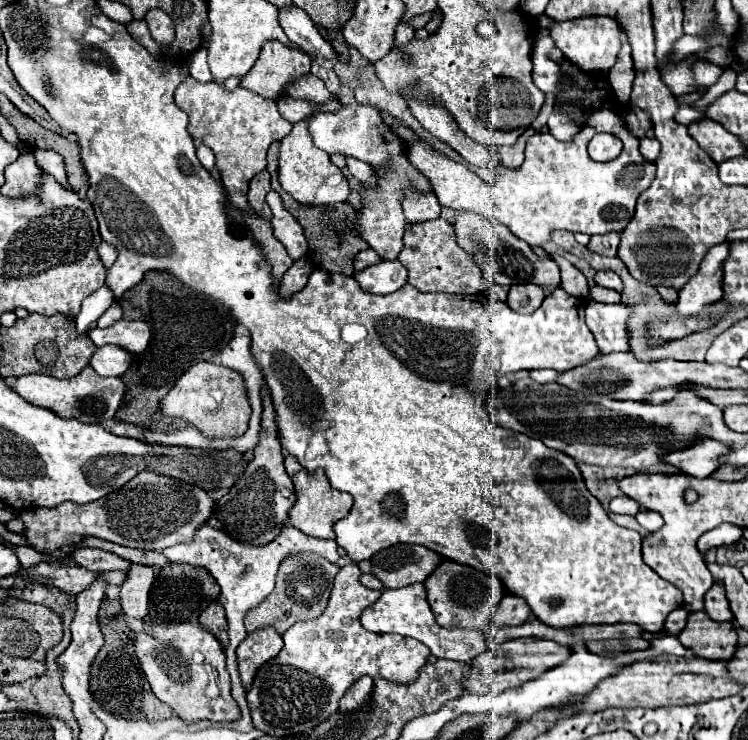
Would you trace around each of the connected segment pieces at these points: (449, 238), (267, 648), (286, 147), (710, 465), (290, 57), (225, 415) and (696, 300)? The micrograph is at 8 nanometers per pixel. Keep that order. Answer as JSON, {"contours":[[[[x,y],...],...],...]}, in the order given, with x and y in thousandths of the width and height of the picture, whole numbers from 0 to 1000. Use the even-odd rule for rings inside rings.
{"contours":[[[[594,295],[545,303],[543,316],[540,316],[540,335],[532,351],[545,365],[545,384],[559,389],[561,395],[642,397],[652,392],[652,381],[647,381],[647,370],[642,370],[642,362],[610,330],[604,303],[596,300]],[[556,332],[564,332],[564,335],[556,338]]],[[[364,849],[345,851],[326,862],[326,868],[316,878],[316,886],[318,886],[321,919],[329,935],[334,932],[345,903],[361,889],[366,889],[374,878],[377,878],[377,862]]],[[[412,159],[393,168],[390,178],[374,195],[374,214],[372,214],[372,243],[377,254],[401,276],[422,278],[422,276],[447,276],[460,273],[468,265],[468,251],[463,238],[452,224],[444,222],[441,208],[422,200],[417,184],[412,181]]],[[[939,592],[933,595],[925,605],[912,608],[912,611],[898,611],[896,616],[890,616],[890,624],[909,632],[912,638],[930,643],[930,646],[947,646],[960,630],[960,616],[971,614],[971,603],[957,597],[957,595],[947,595]]],[[[358,54],[348,68],[348,76],[337,95],[324,105],[321,116],[332,119],[353,132],[374,132],[382,114],[404,100],[414,97],[412,73],[393,68],[372,54]]],[[[265,489],[246,503],[235,522],[219,535],[219,549],[214,549],[222,562],[238,562],[249,570],[265,576],[275,589],[321,589],[332,581],[332,568],[337,562],[337,549],[332,543],[332,530],[324,505],[305,500],[283,489]]],[[[965,327],[963,332],[955,332],[952,343],[941,349],[941,359],[936,359],[936,370],[925,376],[906,397],[909,405],[904,411],[904,419],[914,427],[930,427],[939,424],[947,414],[952,414],[957,405],[965,403],[965,378],[968,365],[965,357],[973,349],[973,332],[976,327]]]]}

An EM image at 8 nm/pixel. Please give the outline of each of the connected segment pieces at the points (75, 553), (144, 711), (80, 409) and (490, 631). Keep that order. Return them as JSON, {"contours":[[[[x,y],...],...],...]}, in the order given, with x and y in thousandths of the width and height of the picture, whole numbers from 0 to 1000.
{"contours":[[[[102,738],[94,749],[96,759],[123,770],[123,773],[144,773],[144,770],[171,770],[174,759],[163,757],[160,751],[150,749],[150,746],[139,746],[139,743],[128,743],[128,741],[112,741],[112,738]]],[[[142,808],[134,819],[131,838],[134,838],[134,851],[139,857],[139,873],[128,884],[120,905],[120,935],[126,946],[139,959],[163,970],[225,970],[230,959],[206,941],[187,905],[187,897],[182,895],[182,886],[176,881],[174,851],[160,824],[160,814]]],[[[120,492],[102,511],[70,511],[70,508],[59,508],[59,505],[37,505],[37,508],[21,511],[16,524],[29,538],[35,538],[35,543],[40,543],[45,549],[56,549],[56,551],[72,554],[83,565],[102,565],[102,568],[118,570],[118,573],[136,573],[136,570],[152,565],[152,559],[160,554],[166,532],[168,532],[168,522],[158,508],[139,511],[139,508],[128,505]]],[[[594,757],[575,776],[575,781],[567,789],[572,797],[572,814],[578,819],[583,841],[588,846],[594,846],[594,849],[634,849],[634,851],[642,851],[650,865],[663,857],[663,849],[658,843],[658,830],[676,803],[676,795],[666,781],[660,781],[650,773],[639,773],[620,762]]]]}

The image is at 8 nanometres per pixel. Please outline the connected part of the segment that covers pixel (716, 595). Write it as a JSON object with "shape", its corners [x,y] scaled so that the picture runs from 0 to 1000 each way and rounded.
{"shape":[[[955,786],[952,795],[944,800],[941,805],[941,827],[957,838],[957,841],[968,841],[968,838],[979,838],[979,827],[971,811],[971,800],[968,792],[963,786]]]}

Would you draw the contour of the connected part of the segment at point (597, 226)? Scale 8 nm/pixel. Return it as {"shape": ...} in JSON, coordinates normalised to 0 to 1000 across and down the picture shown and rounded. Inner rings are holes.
{"shape":[[[799,149],[791,154],[791,165],[786,165],[775,178],[775,186],[765,186],[765,192],[749,192],[738,181],[709,184],[703,195],[703,216],[695,230],[666,224],[658,249],[647,246],[623,224],[607,219],[567,189],[559,189],[545,200],[545,216],[578,246],[578,257],[591,278],[631,284],[655,297],[666,297],[709,332],[730,330],[741,311],[781,314],[789,319],[832,314],[848,292],[853,265],[872,249],[877,235],[877,224],[856,208],[856,186],[845,184],[832,159],[818,149]],[[799,178],[821,178],[834,192],[834,203],[824,216],[786,216],[783,195]]]}

